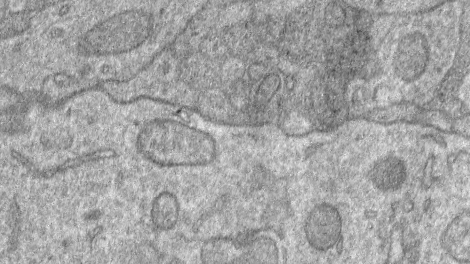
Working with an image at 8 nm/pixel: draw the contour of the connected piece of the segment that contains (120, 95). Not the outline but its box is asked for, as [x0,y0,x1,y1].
[99,48,200,109]

